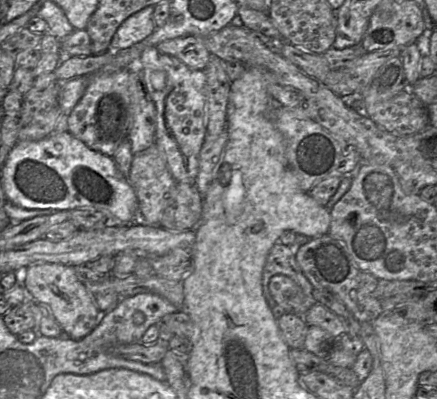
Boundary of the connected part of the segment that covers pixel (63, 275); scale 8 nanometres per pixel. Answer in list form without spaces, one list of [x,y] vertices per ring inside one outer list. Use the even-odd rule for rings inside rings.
[[[59,263],[31,264],[26,270],[24,287],[35,302],[48,309],[66,337],[79,340],[100,323],[104,313],[98,310],[87,289],[77,278],[73,267]]]

